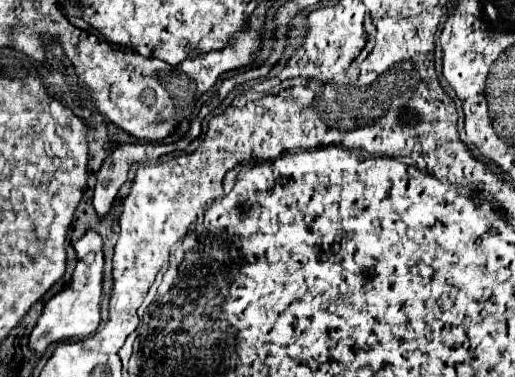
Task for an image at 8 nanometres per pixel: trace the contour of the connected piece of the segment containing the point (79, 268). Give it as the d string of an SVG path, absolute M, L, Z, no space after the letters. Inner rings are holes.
M88 230L86 236L82 236L76 242L76 252L78 252L78 264L74 268L70 284L48 300L48 304L44 306L44 312L42 312L38 324L36 324L36 328L30 334L28 346L38 356L42 356L52 342L68 340L68 338L74 338L74 336L88 336L100 324L102 266L104 266L104 254L102 254L102 238L100 238L100 234L94 232L94 230ZM88 254L94 254L94 258L90 262L86 260Z

